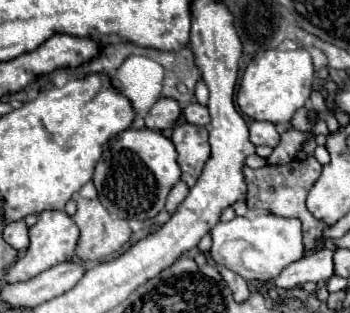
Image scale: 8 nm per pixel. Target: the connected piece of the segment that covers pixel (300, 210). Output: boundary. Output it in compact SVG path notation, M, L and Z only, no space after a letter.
M290 161L288 165L266 165L260 169L250 169L244 167L244 179L248 185L248 207L250 209L266 209L274 215L280 217L298 217L302 221L302 231L304 231L304 245L308 251L316 249L316 239L322 235L322 231L328 227L322 219L316 219L308 207L306 207L306 197L320 177L322 165L306 165L302 161Z

